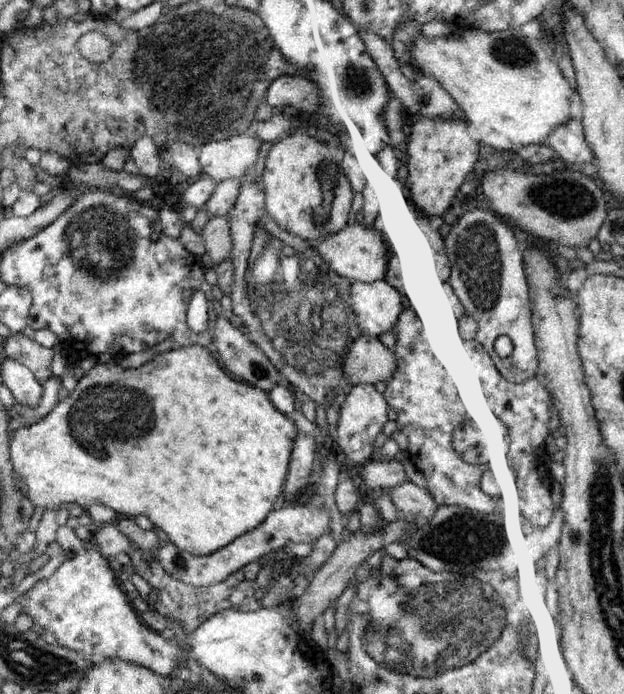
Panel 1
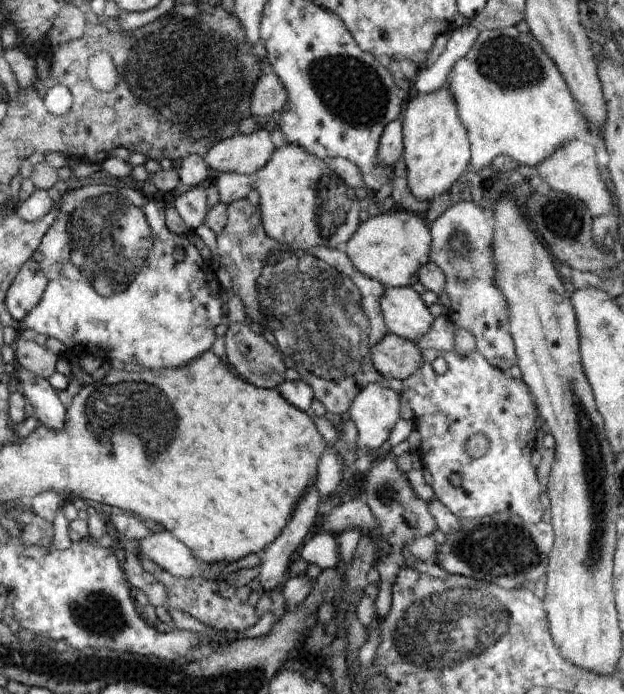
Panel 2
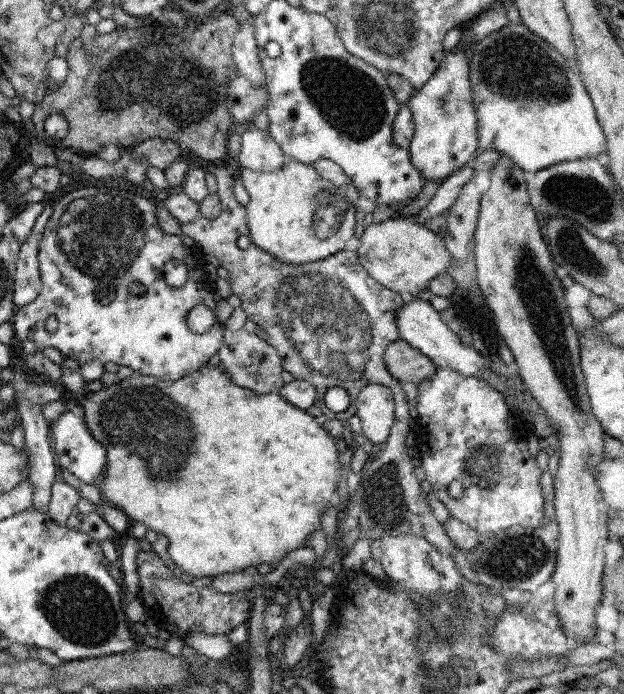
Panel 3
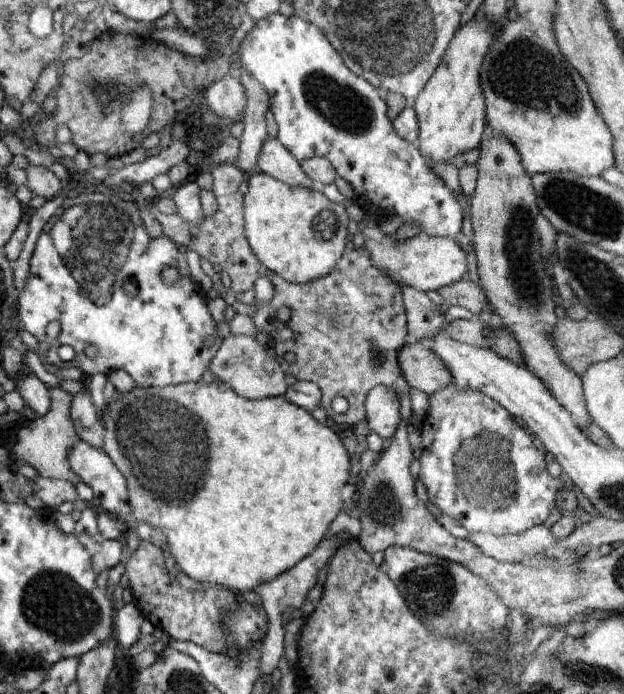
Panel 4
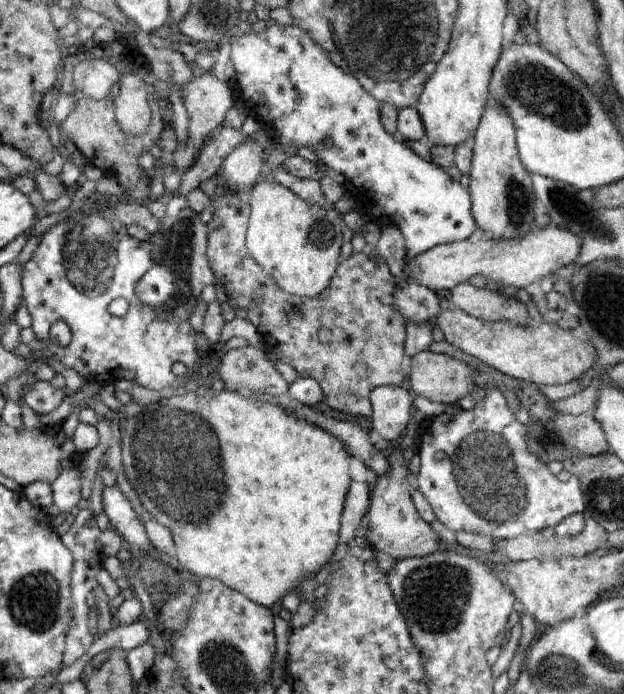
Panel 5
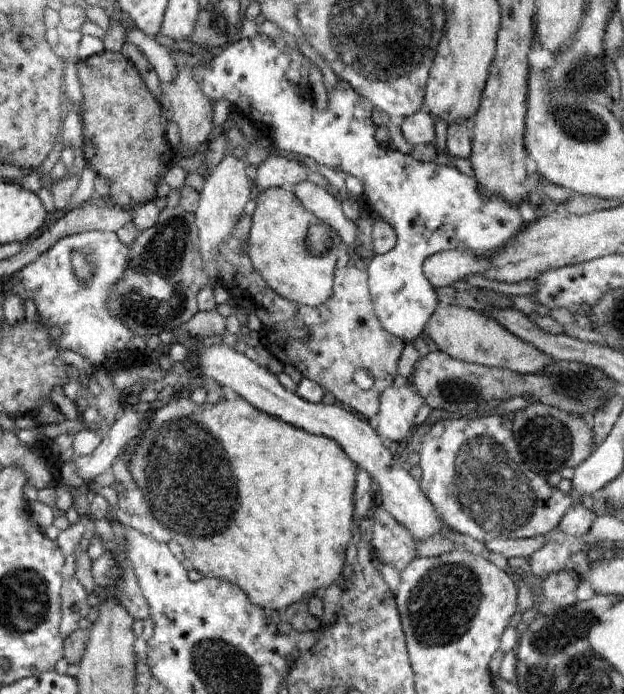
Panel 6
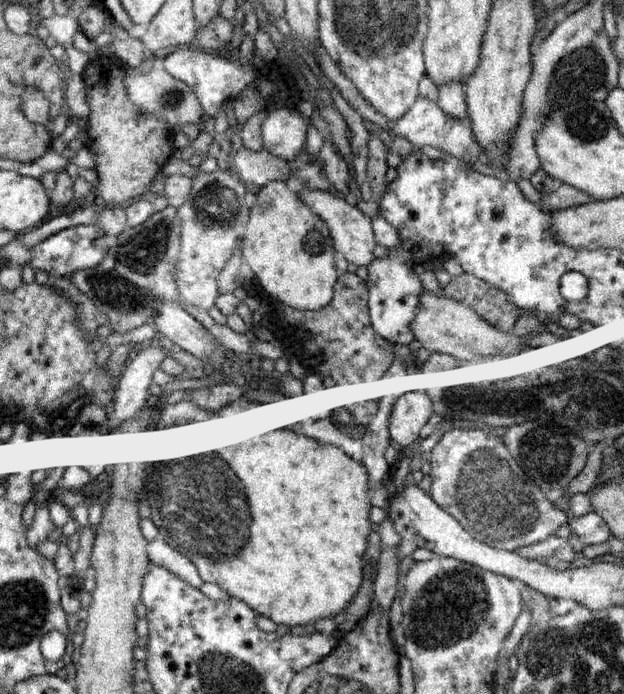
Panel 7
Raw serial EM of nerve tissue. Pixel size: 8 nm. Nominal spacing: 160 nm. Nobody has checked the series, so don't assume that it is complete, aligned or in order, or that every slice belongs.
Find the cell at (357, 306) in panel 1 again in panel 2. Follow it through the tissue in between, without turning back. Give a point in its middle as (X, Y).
(406, 315)

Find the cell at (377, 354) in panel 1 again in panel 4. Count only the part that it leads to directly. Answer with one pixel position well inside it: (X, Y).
(424, 370)

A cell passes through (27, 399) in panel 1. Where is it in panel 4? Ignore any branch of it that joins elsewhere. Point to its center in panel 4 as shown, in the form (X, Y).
(96, 469)

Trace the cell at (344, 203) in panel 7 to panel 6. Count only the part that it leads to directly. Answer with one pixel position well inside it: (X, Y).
(315, 199)

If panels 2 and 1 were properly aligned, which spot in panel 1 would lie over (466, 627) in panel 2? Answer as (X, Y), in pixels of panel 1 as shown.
(460, 629)

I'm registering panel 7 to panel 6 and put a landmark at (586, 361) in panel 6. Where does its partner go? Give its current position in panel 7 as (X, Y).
(588, 369)

